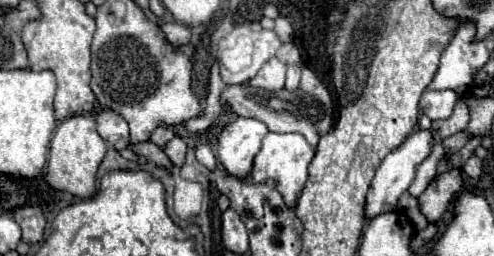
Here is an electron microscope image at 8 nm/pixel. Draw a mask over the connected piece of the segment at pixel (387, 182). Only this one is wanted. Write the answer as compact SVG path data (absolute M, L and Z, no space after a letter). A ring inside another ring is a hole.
M418 129L382 161L382 165L378 167L376 177L372 181L372 187L368 191L368 197L366 197L366 217L368 219L372 219L380 213L394 211L398 207L400 195L410 187L414 173L416 173L416 167L430 155L432 145L434 145L434 131L432 129Z

